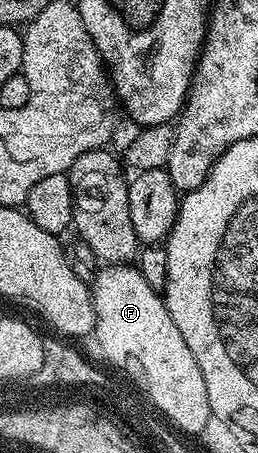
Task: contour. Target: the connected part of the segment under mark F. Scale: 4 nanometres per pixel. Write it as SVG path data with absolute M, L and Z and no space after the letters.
M131 263L104 264L94 274L89 288L91 302L95 308L93 337L102 349L102 356L108 357L111 361L127 361L132 357L143 372L144 387L142 388L149 391L153 403L176 430L184 429L187 433L199 435L203 429L208 428L212 424L213 414L209 407L209 391L205 391L205 375L201 375L201 367L193 351L189 351L189 343L183 338L181 331L177 331L177 323L173 323L167 310L166 300L161 296L160 290L150 285L145 275L141 275L138 267Z

